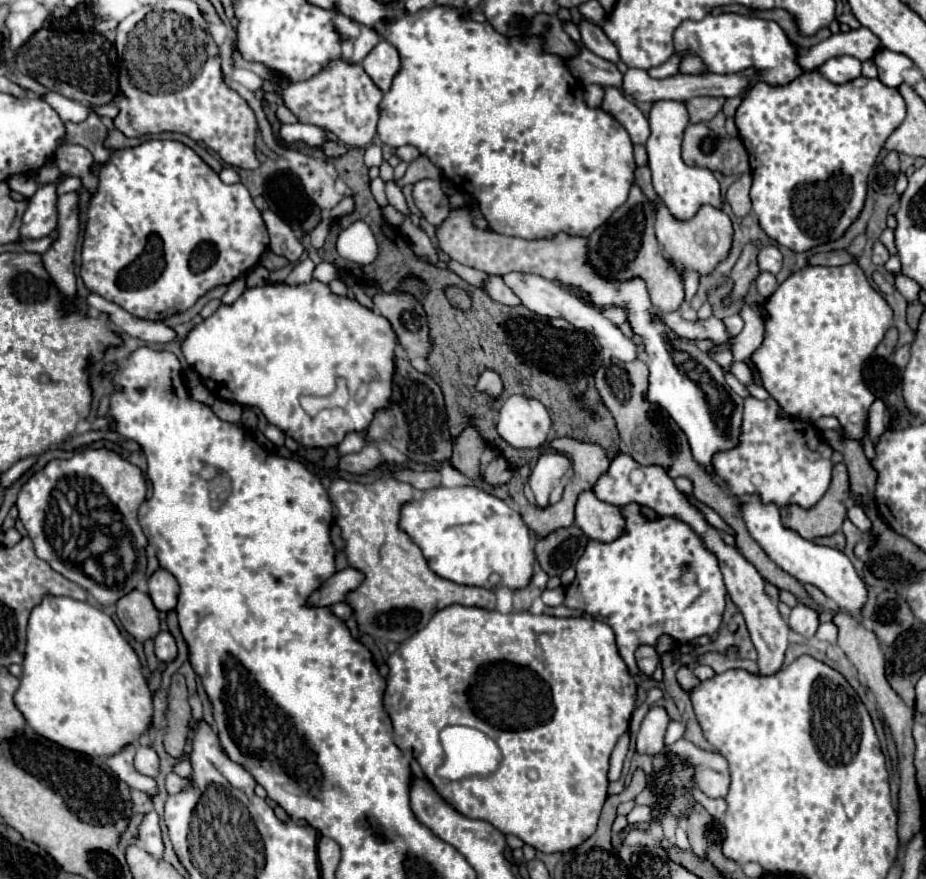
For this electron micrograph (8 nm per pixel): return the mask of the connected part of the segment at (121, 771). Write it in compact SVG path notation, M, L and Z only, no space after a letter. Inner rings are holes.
M130 743L126 745L120 753L114 753L112 757L104 757L104 763L124 781L128 783L132 789L138 789L138 791L144 791L148 795L154 795L156 793L156 781L152 777L146 777L146 775L140 775L134 765L132 765L132 759L134 759L134 753L136 753L136 743Z

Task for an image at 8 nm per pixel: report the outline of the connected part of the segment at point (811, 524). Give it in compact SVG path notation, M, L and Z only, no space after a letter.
M836 463L832 469L832 483L824 497L812 509L800 509L800 505L788 505L782 509L782 521L786 527L798 531L804 539L816 539L832 535L842 527L846 519L846 501L850 499L850 481L844 463Z

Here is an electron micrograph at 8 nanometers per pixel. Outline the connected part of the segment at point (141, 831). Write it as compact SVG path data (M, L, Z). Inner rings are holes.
M156 811L144 815L138 827L138 841L140 845L154 857L162 857L162 837L160 837L160 823Z

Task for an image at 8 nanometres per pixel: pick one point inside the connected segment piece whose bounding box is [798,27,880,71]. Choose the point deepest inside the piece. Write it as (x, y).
(861, 43)

